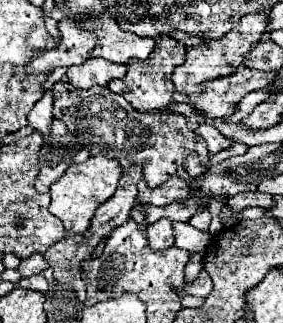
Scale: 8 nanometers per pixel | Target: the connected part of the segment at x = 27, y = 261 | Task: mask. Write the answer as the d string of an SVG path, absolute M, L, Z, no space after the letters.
M32 254L30 258L24 258L24 260L20 262L20 266L18 266L18 272L20 272L20 276L24 278L24 276L40 274L44 268L48 268L48 264L46 264L44 256L42 256L42 254Z

